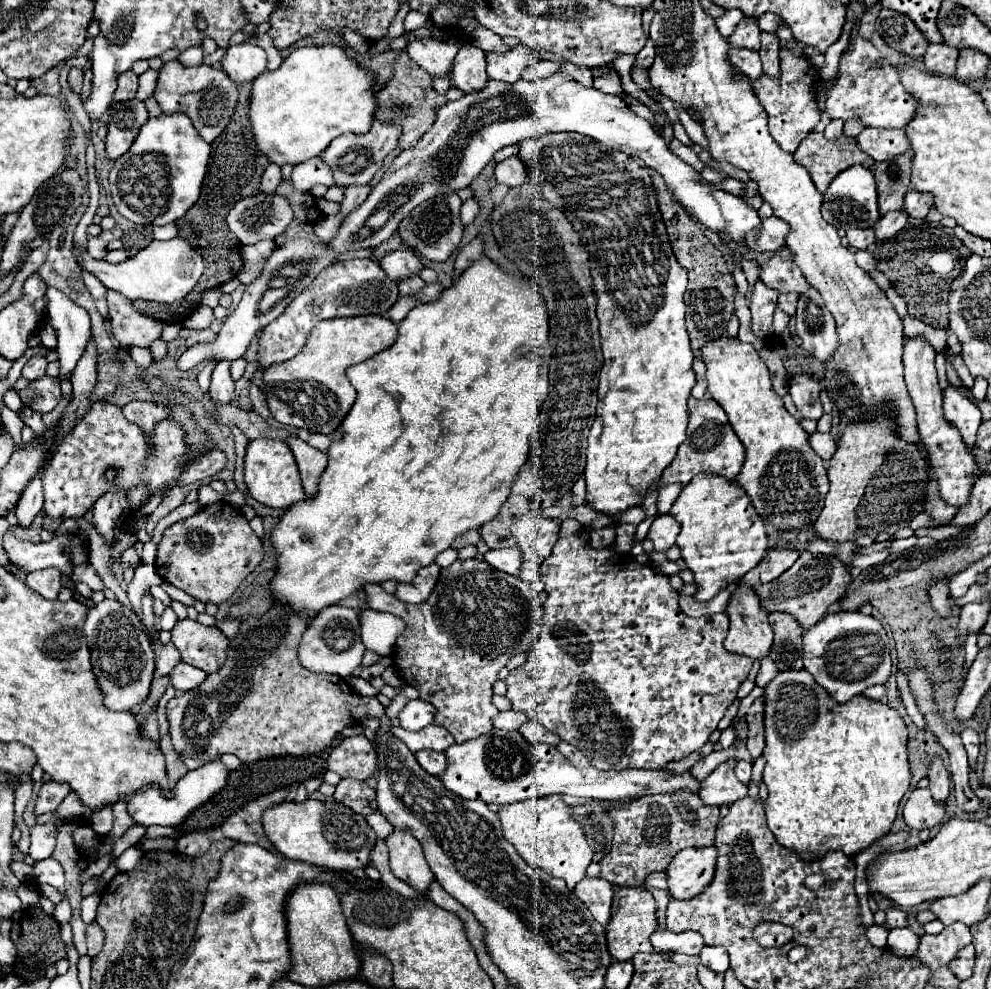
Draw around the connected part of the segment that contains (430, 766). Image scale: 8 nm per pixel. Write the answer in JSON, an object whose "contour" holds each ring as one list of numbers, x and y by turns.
{"contour":[[423,750,423,752,417,752,415,756,417,756,417,762,421,764,421,768,427,770,429,774,433,774,433,776,439,776,447,766,447,760,445,760,443,752]]}

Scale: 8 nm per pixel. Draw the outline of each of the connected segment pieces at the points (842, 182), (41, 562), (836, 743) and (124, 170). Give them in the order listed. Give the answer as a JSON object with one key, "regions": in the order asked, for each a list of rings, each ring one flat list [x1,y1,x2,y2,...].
{"regions":[[[851,166,843,170,835,180,829,184,827,192,823,194,823,206,821,214,825,222,829,222,835,228,873,228,879,220,879,206,877,206,877,190,875,190,875,178,869,168,863,166]],[[11,530,5,532,3,536,3,548,11,564,17,564,17,568,23,574,31,574,41,568,57,568,68,580,72,580,73,566,71,560,63,554,63,544,67,544,69,534,65,536,55,536,51,542,23,542,19,540]],[[807,670,779,672,765,686,765,738,767,746,763,756,767,758,767,764,763,780,769,790,765,814,767,824,781,846,799,852,803,860,819,860,835,850,855,856,877,838,891,832,899,802,911,782,907,728,897,710,861,694,837,704]],[[161,114,159,118,149,118,143,128,139,130,137,138,133,140,129,148,129,158,123,154,113,162,113,168,109,172,109,184,111,184,111,200,119,214,123,214,127,220,135,224,155,224,163,226,169,222,179,220,199,198,201,184,207,172,211,146,201,140,197,130,193,128,191,120,187,120,185,114]]]}

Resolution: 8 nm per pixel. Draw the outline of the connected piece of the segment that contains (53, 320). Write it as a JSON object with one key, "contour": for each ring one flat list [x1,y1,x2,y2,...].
{"contour":[[47,286,47,324,53,326,57,334,57,352,61,364,61,378,69,378,77,360,85,352,85,346,91,338,89,314,71,302,61,290]]}

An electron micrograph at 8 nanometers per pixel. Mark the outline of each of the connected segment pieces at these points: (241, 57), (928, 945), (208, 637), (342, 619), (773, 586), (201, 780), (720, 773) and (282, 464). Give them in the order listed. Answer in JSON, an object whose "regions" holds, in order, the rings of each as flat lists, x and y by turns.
{"regions":[[[243,42,229,46,221,64,233,82,251,82,267,70,267,56,259,46]],[[957,922,947,926,937,936,923,936,917,958,923,960,929,966,929,970,937,970,949,966,949,962,957,956,957,952,967,944,971,944,971,932,965,924]],[[181,620,171,630,171,640,181,652,181,660,205,670,215,672,225,662,227,636,219,628,207,628,195,620]],[[335,604,331,608,323,608,323,612,319,612,315,620,311,620,307,630,303,632,297,656,303,668,307,668,309,672,325,672,325,674,337,674,341,678,347,678,353,674,357,666,361,666,363,652,365,648,361,642,357,610]],[[801,552,797,562,787,572,783,572,783,576,779,576,773,582,757,586,755,594,759,596,763,610,767,610,767,612,787,612,787,614,795,616,795,620,803,628,811,628,811,624,817,624,819,618,823,618,827,614,827,608,831,604,841,600,849,582,851,582,849,568,839,558]],[[215,760,215,762,209,762,197,770,191,770,187,776,183,776,183,780,179,780,179,784,175,786,175,796,173,798,163,798,159,794,157,788,147,788,145,792,137,792,133,794,129,800,127,800,127,812,129,816,133,818,135,824,139,826,153,826,153,824,159,824,159,826,177,826,179,822,185,820,185,816,189,812,193,812,197,806,205,804,211,796,215,796,227,782,227,768,223,766,221,760]],[[731,758,723,764,719,764,703,782,699,788,699,798,709,806,723,806,733,804,747,796,747,786,741,784,735,778,735,764,737,758]],[[257,438,249,442,245,454,245,484,249,494,263,506,269,508,289,508,301,500,305,500,305,492,301,486,301,478,297,472,297,464,291,448,283,440,273,438]]]}

